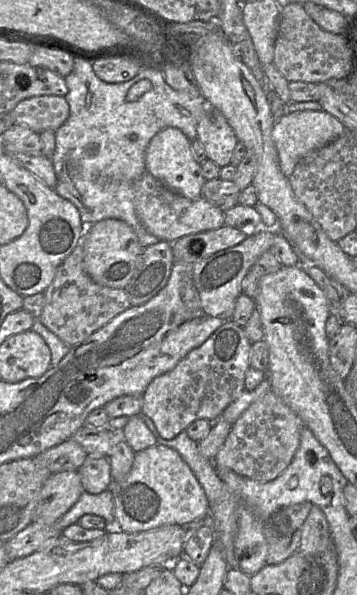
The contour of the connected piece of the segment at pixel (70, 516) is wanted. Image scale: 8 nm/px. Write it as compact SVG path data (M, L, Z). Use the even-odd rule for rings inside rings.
M110 489L100 494L83 492L72 508L58 521L61 530L76 524L84 515L97 515L104 518L113 527L115 521L114 498Z

